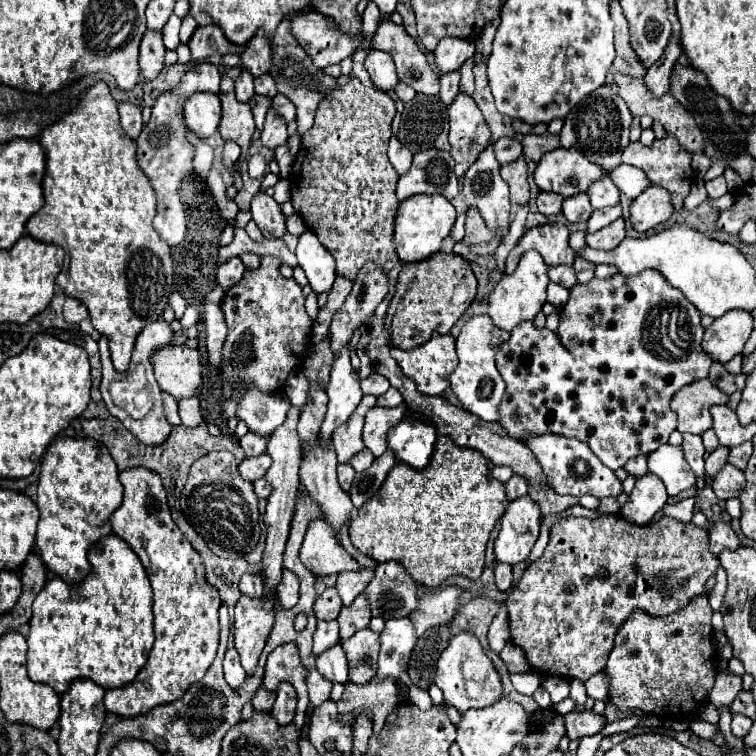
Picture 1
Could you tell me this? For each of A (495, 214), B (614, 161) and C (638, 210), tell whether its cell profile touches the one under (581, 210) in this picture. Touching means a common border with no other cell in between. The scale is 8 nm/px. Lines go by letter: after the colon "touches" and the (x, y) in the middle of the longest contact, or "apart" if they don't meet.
A: apart
B: apart
C: apart

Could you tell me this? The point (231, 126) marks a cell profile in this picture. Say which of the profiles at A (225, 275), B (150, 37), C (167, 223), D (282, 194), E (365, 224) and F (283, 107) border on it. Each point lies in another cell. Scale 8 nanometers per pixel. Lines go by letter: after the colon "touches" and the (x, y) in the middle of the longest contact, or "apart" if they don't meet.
A: apart
B: apart
C: touches (219, 86)
D: apart
E: apart
F: apart

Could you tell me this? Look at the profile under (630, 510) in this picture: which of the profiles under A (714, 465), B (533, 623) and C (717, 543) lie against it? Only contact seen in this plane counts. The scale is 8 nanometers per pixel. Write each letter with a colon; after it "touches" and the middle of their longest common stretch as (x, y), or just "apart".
A: apart
B: touches (631, 522)
C: apart

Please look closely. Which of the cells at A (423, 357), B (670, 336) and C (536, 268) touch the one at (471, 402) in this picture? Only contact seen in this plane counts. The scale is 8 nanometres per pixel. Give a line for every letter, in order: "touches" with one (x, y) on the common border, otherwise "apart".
A: touches (456, 363)
B: touches (500, 374)
C: touches (496, 325)

